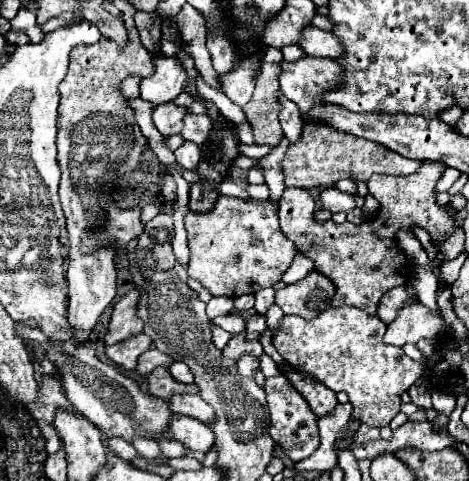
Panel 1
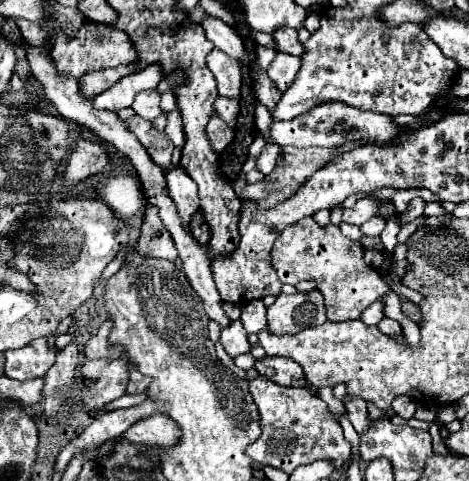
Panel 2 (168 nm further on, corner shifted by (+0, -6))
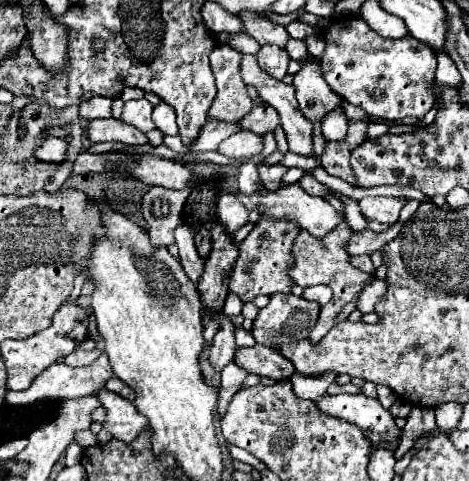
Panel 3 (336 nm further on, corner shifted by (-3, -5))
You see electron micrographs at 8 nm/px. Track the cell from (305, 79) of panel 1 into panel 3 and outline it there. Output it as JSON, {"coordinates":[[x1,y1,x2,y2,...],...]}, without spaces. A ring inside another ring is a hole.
{"coordinates":[[262,46,256,56,258,56,260,68,266,70,272,78,282,80,286,76,288,62,290,62,290,56,286,50,282,50,278,46]]}

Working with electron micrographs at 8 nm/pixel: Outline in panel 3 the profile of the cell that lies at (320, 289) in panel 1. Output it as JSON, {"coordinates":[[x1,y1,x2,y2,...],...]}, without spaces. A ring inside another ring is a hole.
{"coordinates":[[272,294,270,304,258,312,254,326,252,326,252,334,258,344,268,346,268,348,278,348,286,342,308,338,312,326,318,322,318,316,320,316,318,302,310,302,310,300,306,300,302,296,294,296,294,294]]}

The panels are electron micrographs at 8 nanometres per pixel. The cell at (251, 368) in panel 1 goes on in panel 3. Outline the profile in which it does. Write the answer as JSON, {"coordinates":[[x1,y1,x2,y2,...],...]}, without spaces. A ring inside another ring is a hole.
{"coordinates":[[236,326,236,346,238,346,238,350,244,348,244,346,254,346,254,344,256,344,254,336,250,332,246,332,242,326]]}

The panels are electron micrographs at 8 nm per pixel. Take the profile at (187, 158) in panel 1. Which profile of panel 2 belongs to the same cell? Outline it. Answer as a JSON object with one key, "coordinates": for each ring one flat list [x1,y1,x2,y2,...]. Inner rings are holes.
{"coordinates":[[181,167,173,169,167,175,167,195,177,207,183,229,189,229,191,215,199,211,199,197,197,197,197,185,193,183,193,179,189,179,189,175,185,175,185,171,181,171]]}

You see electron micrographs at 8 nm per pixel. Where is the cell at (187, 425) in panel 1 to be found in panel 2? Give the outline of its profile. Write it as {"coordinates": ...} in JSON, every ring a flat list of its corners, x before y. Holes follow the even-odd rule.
{"coordinates":[[155,413,155,415,149,415,149,417,137,421,135,425,131,425,123,433,123,437,129,439,131,443,169,447,179,439,179,431,177,431,177,425,169,417]]}

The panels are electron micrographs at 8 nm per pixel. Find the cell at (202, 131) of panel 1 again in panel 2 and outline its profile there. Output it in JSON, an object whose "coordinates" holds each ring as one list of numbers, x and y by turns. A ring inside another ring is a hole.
{"coordinates":[[169,111,165,115,167,115,165,133,169,135,169,139,173,141,175,147,181,147,181,143,185,143,185,135,181,131,181,115,179,115,179,111]]}

